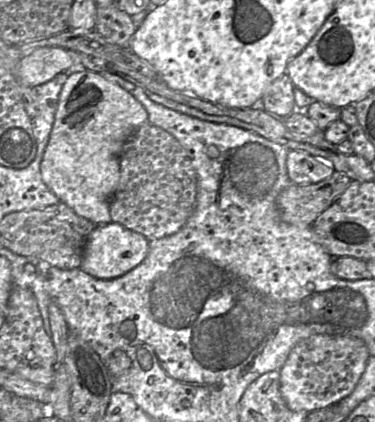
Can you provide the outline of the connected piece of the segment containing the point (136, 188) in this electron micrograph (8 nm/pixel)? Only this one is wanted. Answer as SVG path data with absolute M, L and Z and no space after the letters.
M150 123L142 125L127 140L121 160L120 179L109 203L111 220L140 233L149 241L178 232L187 222L196 201L197 176L191 159L169 132Z

